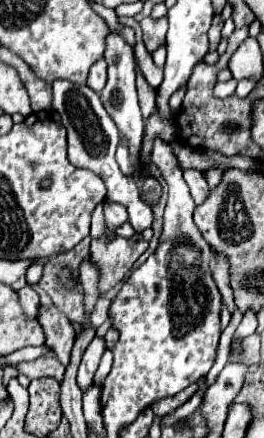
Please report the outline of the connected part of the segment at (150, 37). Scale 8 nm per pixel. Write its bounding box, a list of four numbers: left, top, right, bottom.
[141,17,167,51]

